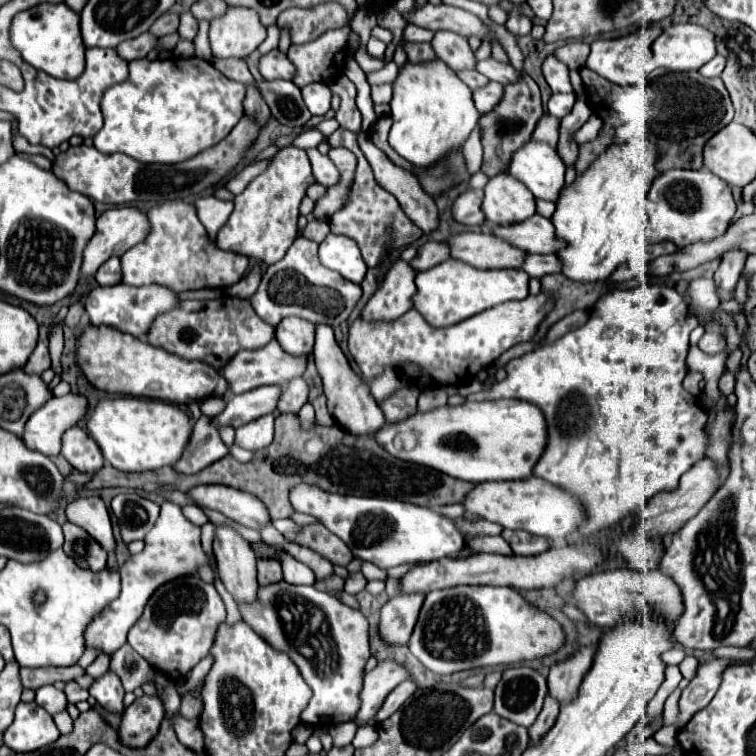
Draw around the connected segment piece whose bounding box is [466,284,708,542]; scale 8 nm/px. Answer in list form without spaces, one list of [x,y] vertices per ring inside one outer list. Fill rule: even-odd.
[[[642,284],[632,290],[612,290],[594,304],[592,316],[584,326],[544,348],[510,360],[506,364],[506,380],[496,382],[490,392],[477,392],[466,398],[468,401],[518,398],[538,404],[544,412],[548,422],[548,446],[534,468],[534,476],[574,492],[590,514],[588,524],[570,538],[572,542],[582,542],[590,532],[616,526],[622,518],[642,508],[656,492],[676,488],[680,476],[704,456],[706,436],[702,430],[708,412],[682,388],[682,380],[688,372],[688,336],[696,326],[696,316],[690,314],[674,288]]]

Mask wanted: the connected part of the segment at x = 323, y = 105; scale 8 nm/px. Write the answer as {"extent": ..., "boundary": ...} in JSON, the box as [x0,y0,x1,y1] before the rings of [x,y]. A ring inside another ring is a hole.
{"extent":[302,84,332,116],"boundary":[[[308,84],[302,88],[302,98],[306,108],[314,114],[314,116],[324,116],[330,110],[330,100],[332,100],[332,92],[328,86],[324,84]]]}

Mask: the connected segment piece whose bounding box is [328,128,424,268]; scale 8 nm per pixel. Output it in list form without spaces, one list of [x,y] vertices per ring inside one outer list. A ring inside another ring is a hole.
[[[338,128],[328,138],[328,144],[330,146],[336,146],[336,148],[338,146],[348,148],[350,152],[354,152],[354,156],[358,160],[356,172],[354,172],[354,180],[350,184],[350,192],[348,192],[348,198],[346,198],[346,204],[338,212],[334,212],[330,216],[330,232],[352,238],[358,244],[366,266],[368,268],[376,268],[380,264],[380,260],[384,258],[386,252],[396,250],[396,248],[404,248],[404,246],[416,242],[424,232],[402,212],[398,200],[376,184],[374,174],[372,174],[372,168],[370,168],[368,160],[364,158],[362,150],[358,148],[356,136],[352,132],[348,132],[344,128]],[[388,216],[392,216],[392,222],[388,220]]]

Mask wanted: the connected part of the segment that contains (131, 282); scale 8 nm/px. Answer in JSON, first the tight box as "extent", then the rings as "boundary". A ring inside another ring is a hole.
{"extent":[122,200,248,292],"boundary":[[[168,200],[146,210],[150,222],[148,236],[122,254],[122,282],[128,286],[160,284],[174,292],[198,290],[198,288],[222,288],[236,284],[248,270],[248,258],[222,252],[208,240],[202,222],[196,216],[196,208],[184,200]]]}

